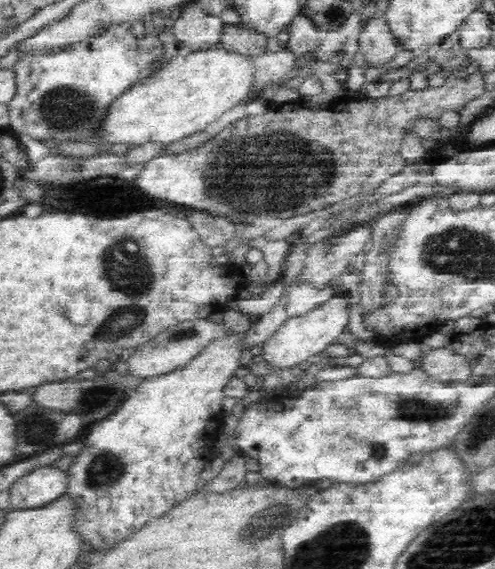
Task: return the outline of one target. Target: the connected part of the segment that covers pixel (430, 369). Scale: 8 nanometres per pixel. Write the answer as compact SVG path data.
M440 347L423 353L420 366L434 380L443 383L470 382L472 374L468 359L449 347Z

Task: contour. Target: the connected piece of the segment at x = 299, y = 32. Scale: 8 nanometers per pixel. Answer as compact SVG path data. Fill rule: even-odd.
M300 15L291 22L288 29L289 39L284 44L284 48L287 48L296 60L308 52L317 52L322 34L316 30L308 17Z

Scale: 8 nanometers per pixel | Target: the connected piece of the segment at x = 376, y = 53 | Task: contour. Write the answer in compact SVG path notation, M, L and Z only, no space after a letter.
M373 16L366 20L359 36L358 47L365 55L366 63L373 65L392 61L400 49L399 36L390 28L385 16Z

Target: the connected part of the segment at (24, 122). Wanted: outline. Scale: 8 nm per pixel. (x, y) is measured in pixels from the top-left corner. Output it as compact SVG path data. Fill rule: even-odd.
M130 24L113 26L107 33L87 40L86 44L70 45L66 50L54 54L24 57L15 63L17 89L7 102L9 108L9 131L16 137L28 134L36 142L46 142L52 146L62 146L70 142L102 142L107 137L107 114L113 102L132 88L133 84L156 74L168 64L162 40L158 36L148 36L146 40L136 39L130 31ZM159 60L160 66L150 61Z

